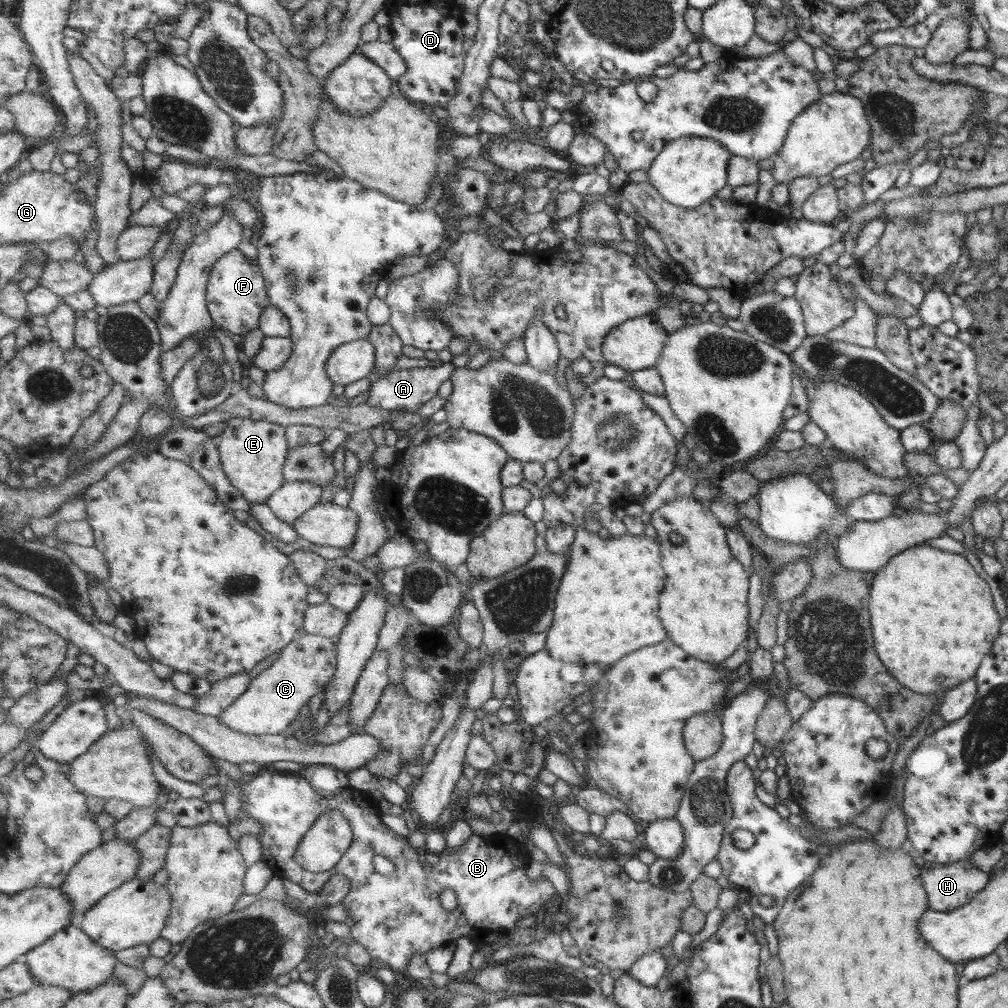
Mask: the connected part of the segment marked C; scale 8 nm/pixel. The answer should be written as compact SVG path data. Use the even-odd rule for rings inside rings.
M306 633L287 646L280 657L273 662L271 667L263 671L260 675L252 679L252 684L228 710L220 716L224 723L234 727L234 730L242 731L246 734L285 734L292 722L298 721L298 716L302 712L304 705L316 696L324 694L329 688L329 684L334 682L334 678L339 670L339 643L330 637L317 634Z

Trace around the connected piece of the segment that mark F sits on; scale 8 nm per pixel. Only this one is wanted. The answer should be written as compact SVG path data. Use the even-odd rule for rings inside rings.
M239 248L226 253L212 267L212 277L208 289L210 312L215 324L232 333L246 336L252 329L261 327L262 315L272 304L266 278L257 260L244 254Z

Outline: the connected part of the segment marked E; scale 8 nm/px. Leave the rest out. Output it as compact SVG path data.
M232 418L227 422L226 431L221 436L214 437L224 471L228 473L234 486L238 487L242 494L251 502L267 503L270 497L280 490L286 482L285 467L291 450L286 438L286 426L269 422L268 420L253 420L252 418Z

